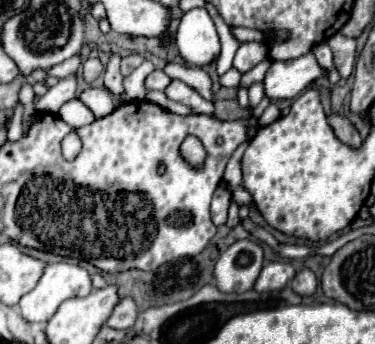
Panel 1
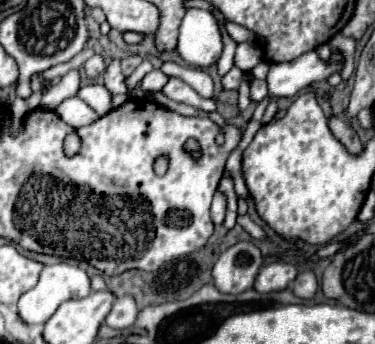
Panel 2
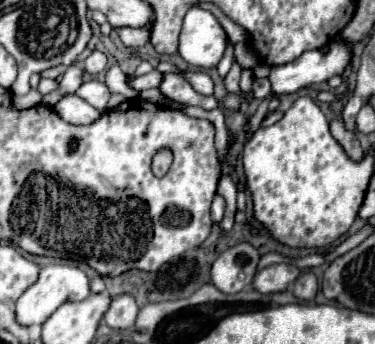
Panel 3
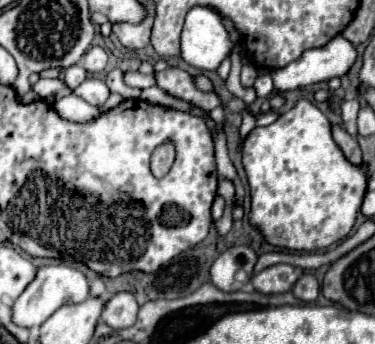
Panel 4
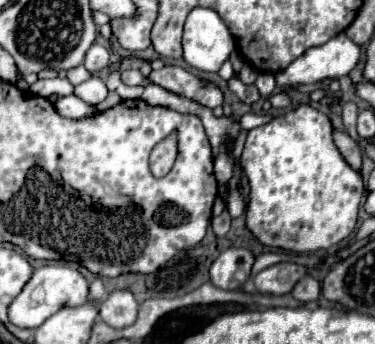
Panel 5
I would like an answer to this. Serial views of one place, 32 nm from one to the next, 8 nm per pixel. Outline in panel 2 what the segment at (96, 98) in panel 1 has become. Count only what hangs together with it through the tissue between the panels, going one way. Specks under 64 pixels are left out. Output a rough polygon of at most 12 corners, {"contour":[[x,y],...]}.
{"contour":[[98,82],[86,84],[78,96],[88,102],[98,116],[112,110],[110,92]]}

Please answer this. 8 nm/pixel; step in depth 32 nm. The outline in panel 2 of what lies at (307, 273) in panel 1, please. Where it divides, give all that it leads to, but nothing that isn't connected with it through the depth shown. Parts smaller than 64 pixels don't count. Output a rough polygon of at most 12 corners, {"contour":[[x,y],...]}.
{"contour":[[312,270],[300,272],[292,292],[304,300],[314,298],[318,282]]}

